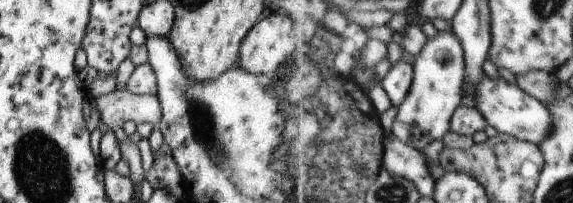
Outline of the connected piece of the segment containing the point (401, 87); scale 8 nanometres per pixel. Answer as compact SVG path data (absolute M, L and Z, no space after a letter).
M400 61L390 68L380 83L393 105L399 107L407 100L414 80L415 68Z

